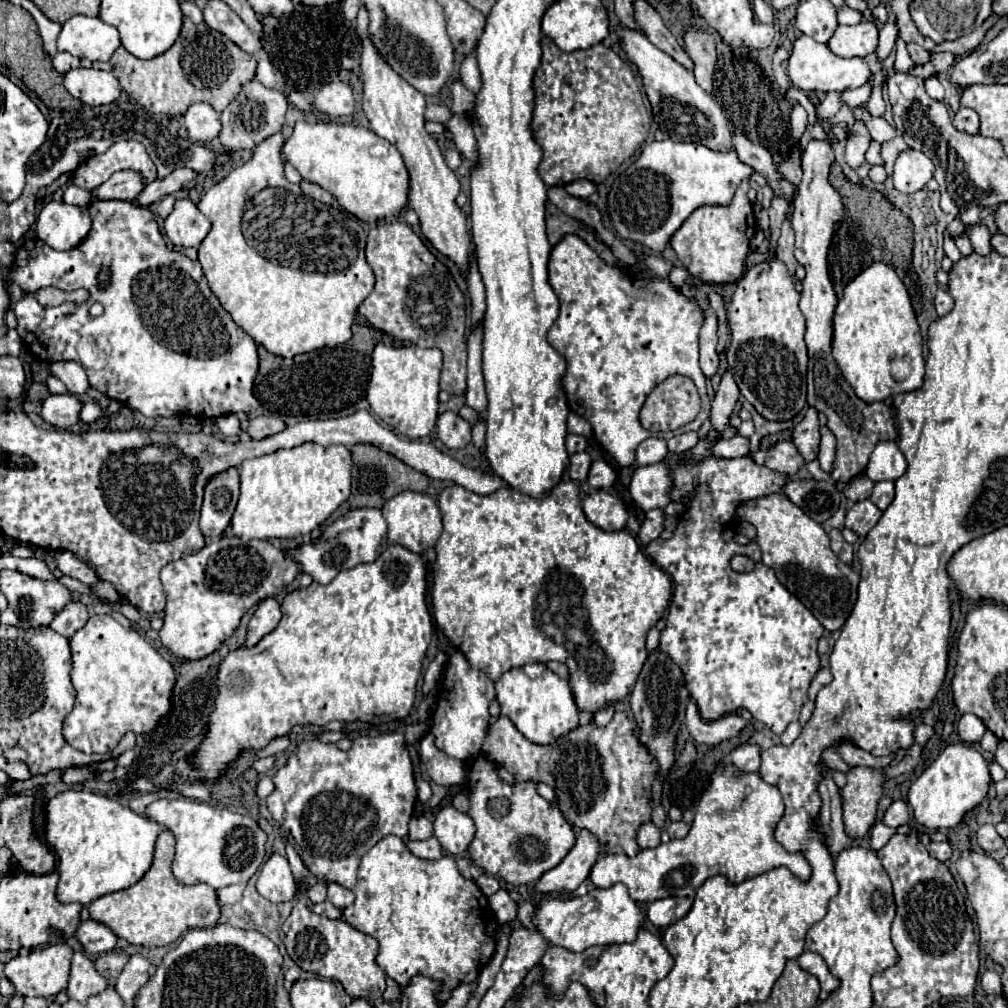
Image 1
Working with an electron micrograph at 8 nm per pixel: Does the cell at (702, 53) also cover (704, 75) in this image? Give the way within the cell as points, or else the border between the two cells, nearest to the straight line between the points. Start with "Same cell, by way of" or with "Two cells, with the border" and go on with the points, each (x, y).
Same cell, by way of (709, 65)

